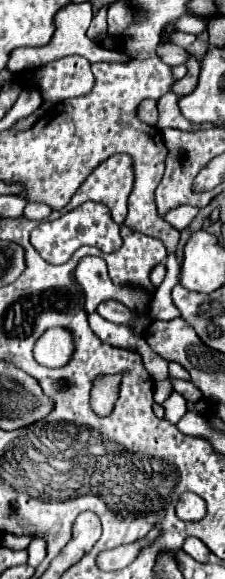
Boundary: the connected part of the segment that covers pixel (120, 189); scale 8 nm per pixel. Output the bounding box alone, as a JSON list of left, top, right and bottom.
[48,153,134,225]

